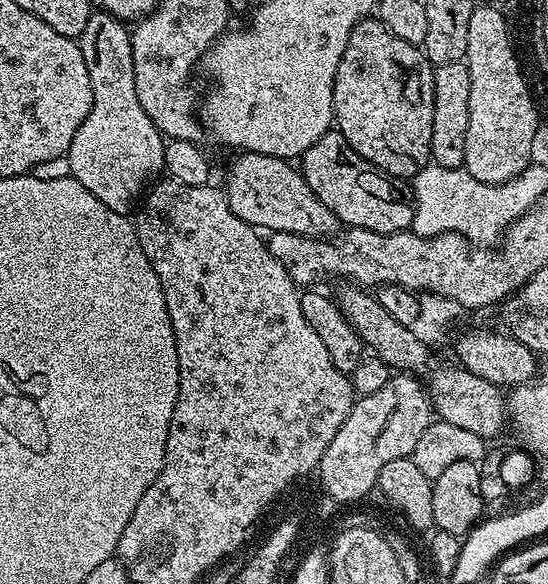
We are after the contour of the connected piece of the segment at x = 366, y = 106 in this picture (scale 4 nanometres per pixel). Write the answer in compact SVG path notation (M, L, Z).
M377 18L361 20L350 31L344 58L340 58L340 66L336 66L332 90L334 124L348 146L356 150L356 154L391 178L413 178L419 170L431 163L434 70L435 65L430 63L419 45L404 42L404 38L396 38L396 34L392 34L392 30L388 30L388 26L384 26Z

